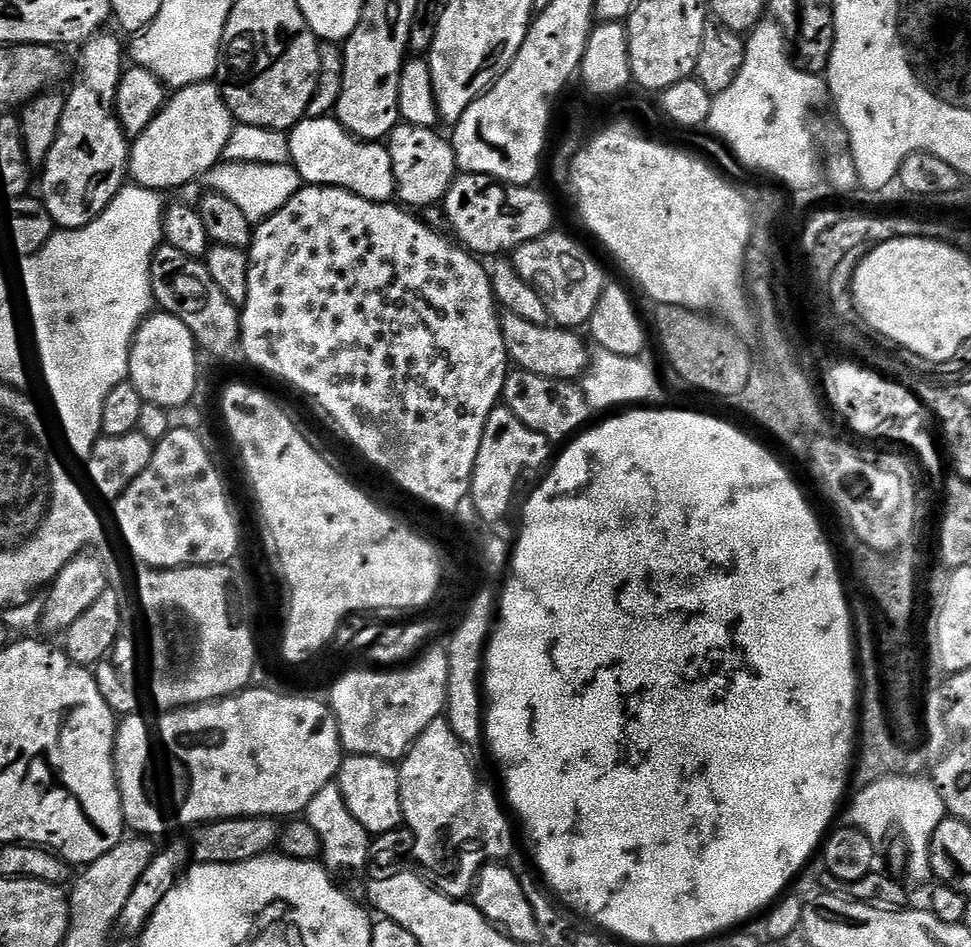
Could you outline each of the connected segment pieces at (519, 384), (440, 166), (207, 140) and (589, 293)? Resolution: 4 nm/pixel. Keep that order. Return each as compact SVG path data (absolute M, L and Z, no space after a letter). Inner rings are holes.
M519 370L509 371L502 400L521 422L530 426L530 430L542 434L550 442L575 437L589 423L587 420L594 416L594 409L588 403L583 387L571 380L555 380Z
M401 122L390 137L390 151L396 165L398 196L412 210L432 208L435 204L437 207L447 198L458 175L458 161L451 139L447 135L439 136L436 130L432 126L415 128L413 124Z
M209 82L197 87L180 88L177 96L167 103L156 119L143 129L140 136L140 145L137 143L134 148L134 159L130 164L130 176L141 188L149 188L151 192L169 194L175 188L184 188L195 180L200 180L208 171L215 169L225 159L227 144L234 134L238 121L232 105L215 88L216 84Z
M553 231L516 249L511 253L510 263L544 299L549 317L559 327L576 330L581 327L579 324L587 325L591 321L606 287L604 268L574 237Z

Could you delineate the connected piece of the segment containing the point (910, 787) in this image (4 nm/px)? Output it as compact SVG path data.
M909 774L878 778L873 784L863 785L848 808L847 823L862 830L862 834L866 834L866 838L870 838L874 845L883 845L883 840L895 828L904 835L902 840L906 845L906 873L908 872L909 881L929 879L932 876L930 846L934 830L938 830L938 826L946 818L946 809L938 786L931 779L923 780L922 777L920 774Z

